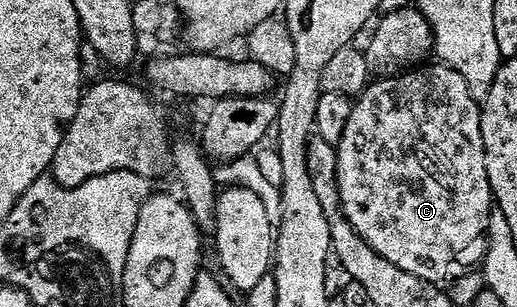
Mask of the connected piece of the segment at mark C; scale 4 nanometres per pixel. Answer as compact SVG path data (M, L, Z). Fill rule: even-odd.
M421 65L416 69L406 70L392 77L381 77L370 82L369 86L361 92L359 98L353 104L351 121L347 121L347 129L343 129L341 144L337 149L337 184L339 185L339 197L341 198L341 211L345 219L357 230L359 237L379 253L391 265L403 269L403 273L411 273L417 279L425 279L429 283L440 284L441 279L449 275L453 262L489 230L489 219L495 214L495 200L491 181L487 177L487 157L483 149L483 129L481 128L481 107L478 100L473 98L471 89L458 71L453 67L436 65Z

